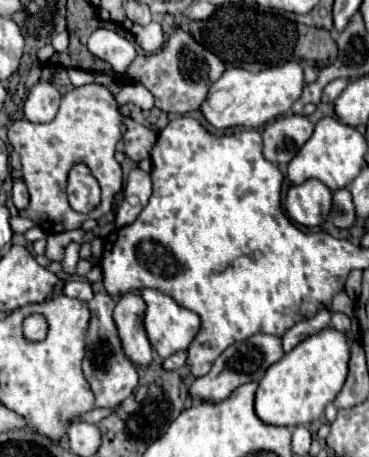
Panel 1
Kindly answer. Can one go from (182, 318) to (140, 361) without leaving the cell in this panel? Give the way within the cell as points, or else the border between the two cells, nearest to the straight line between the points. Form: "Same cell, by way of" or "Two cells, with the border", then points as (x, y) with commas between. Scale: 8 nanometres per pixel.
Two cells, with the border (139, 292), (146, 305), (143, 325), (155, 355)

